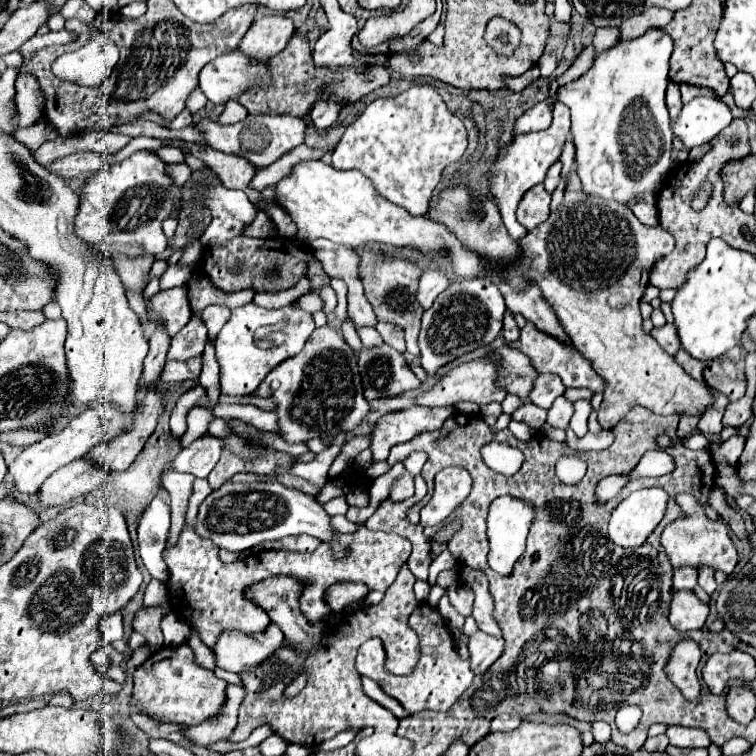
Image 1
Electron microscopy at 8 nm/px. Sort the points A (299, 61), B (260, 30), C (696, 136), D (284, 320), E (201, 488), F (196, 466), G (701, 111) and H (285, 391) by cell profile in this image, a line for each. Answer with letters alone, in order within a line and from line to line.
A
B
C G
D
E
F
H

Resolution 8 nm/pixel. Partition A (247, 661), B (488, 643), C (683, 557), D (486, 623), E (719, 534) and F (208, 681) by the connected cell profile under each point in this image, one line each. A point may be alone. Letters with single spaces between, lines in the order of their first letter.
A
B
C E
D
F

